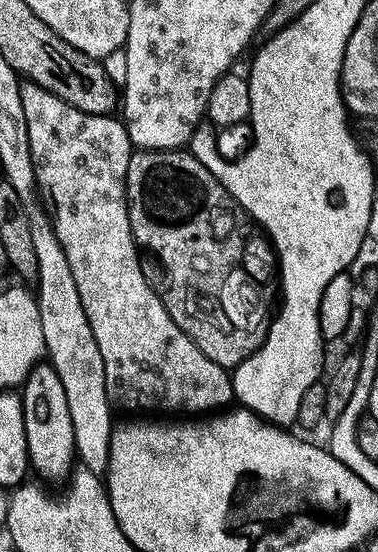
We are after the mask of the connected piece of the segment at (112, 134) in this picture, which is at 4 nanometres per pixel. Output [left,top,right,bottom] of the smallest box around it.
[20,80,234,416]

